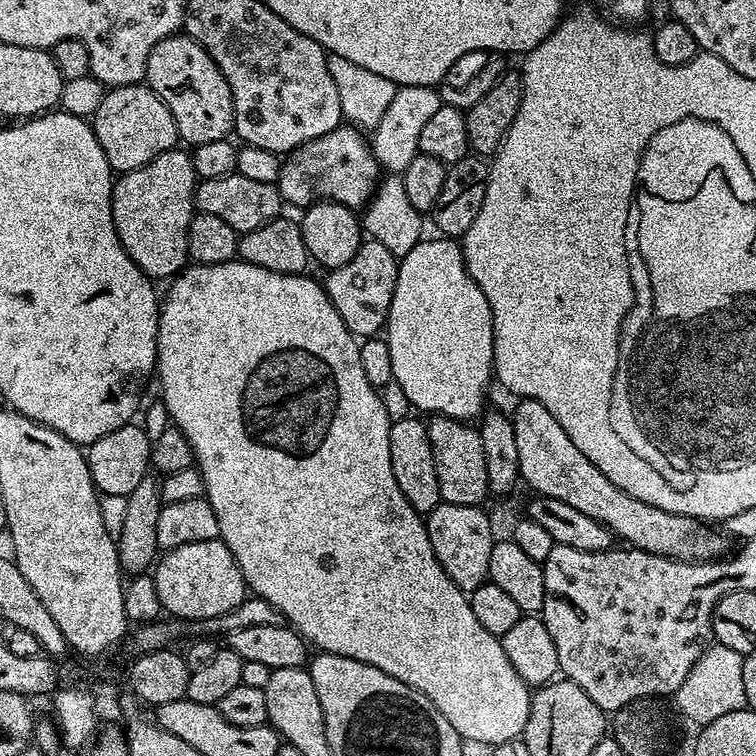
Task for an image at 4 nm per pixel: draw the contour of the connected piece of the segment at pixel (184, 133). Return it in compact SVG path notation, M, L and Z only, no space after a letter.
M188 35L168 36L150 50L146 83L156 91L158 98L162 98L162 102L166 102L176 123L176 135L185 145L229 139L234 128L230 86L226 78L222 78L222 70L218 70L214 58L210 58L210 54L206 54L206 50L202 50L202 46Z

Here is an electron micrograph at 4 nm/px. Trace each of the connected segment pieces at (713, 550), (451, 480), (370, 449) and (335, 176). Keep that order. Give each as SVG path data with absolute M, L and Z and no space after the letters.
M524 398L517 404L520 405L510 412L510 419L518 445L520 479L533 488L533 493L558 498L558 502L574 506L574 510L594 518L594 522L602 522L602 526L612 531L613 537L620 539L621 536L625 545L655 556L669 556L671 560L714 560L729 551L730 540L723 531L716 529L715 532L712 529L715 527L705 526L694 516L658 510L658 506L650 506L614 486L614 482L570 442L570 434L558 426L558 418L554 418L542 402Z
M432 416L427 425L441 501L458 506L483 505L490 493L486 482L486 453L479 431L471 423L445 416Z
M233 258L216 265L193 263L168 286L160 305L156 347L155 375L160 376L160 396L172 419L169 421L190 442L195 467L204 479L204 496L218 518L219 539L224 541L230 554L234 554L234 562L238 562L251 595L270 602L313 649L378 666L378 670L386 670L386 674L398 678L398 682L406 682L406 686L426 694L426 698L438 706L442 718L454 726L461 741L495 746L517 739L528 721L532 692L518 670L514 670L510 658L506 658L500 637L490 634L490 630L478 622L469 593L462 591L442 570L434 546L430 546L425 517L416 512L414 506L406 502L406 494L398 490L394 470L390 470L392 420L388 408L380 397L383 395L362 371L357 337L342 322L338 310L334 310L325 285L311 280L308 274L282 274Z
M341 126L287 153L280 166L281 197L299 206L307 206L317 198L327 198L353 210L363 209L375 194L382 176L380 164L364 136L358 127Z

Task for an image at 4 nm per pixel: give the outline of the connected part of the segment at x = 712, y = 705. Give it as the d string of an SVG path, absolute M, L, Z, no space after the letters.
M713 643L704 651L702 658L686 674L686 682L678 686L674 697L676 708L695 726L703 726L714 722L714 718L722 718L722 714L734 714L734 710L748 707L746 689L742 682L742 662L744 657L726 646Z

